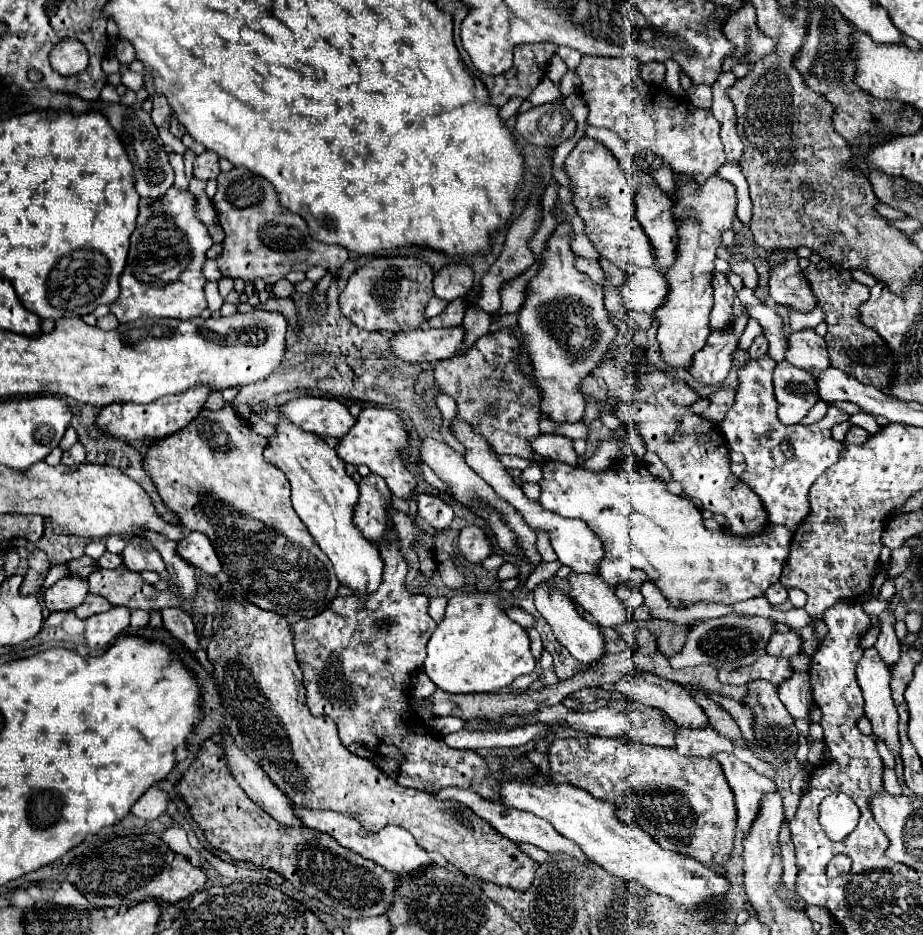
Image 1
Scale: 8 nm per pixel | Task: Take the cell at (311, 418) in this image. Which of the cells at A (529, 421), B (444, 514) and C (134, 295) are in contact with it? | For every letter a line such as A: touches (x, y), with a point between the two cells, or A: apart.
A: apart
B: apart
C: apart

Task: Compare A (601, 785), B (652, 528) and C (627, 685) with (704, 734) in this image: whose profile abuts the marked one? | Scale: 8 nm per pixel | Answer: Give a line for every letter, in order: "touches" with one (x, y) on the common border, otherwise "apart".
A: touches (692, 756)
B: apart
C: touches (690, 727)

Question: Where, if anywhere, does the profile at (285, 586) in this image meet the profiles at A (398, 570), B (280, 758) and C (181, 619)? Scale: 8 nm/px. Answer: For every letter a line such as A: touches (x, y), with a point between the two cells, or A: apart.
A: touches (318, 614)
B: touches (268, 610)
C: apart

